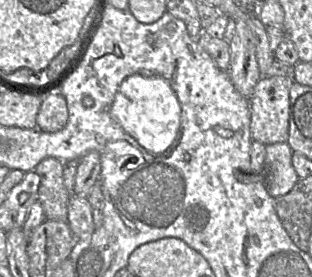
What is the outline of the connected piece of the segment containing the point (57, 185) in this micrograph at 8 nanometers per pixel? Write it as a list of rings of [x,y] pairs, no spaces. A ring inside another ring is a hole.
[[[54,157],[45,158],[36,165],[34,171],[40,177],[38,199],[46,218],[68,221],[71,194],[64,185],[63,161]]]

